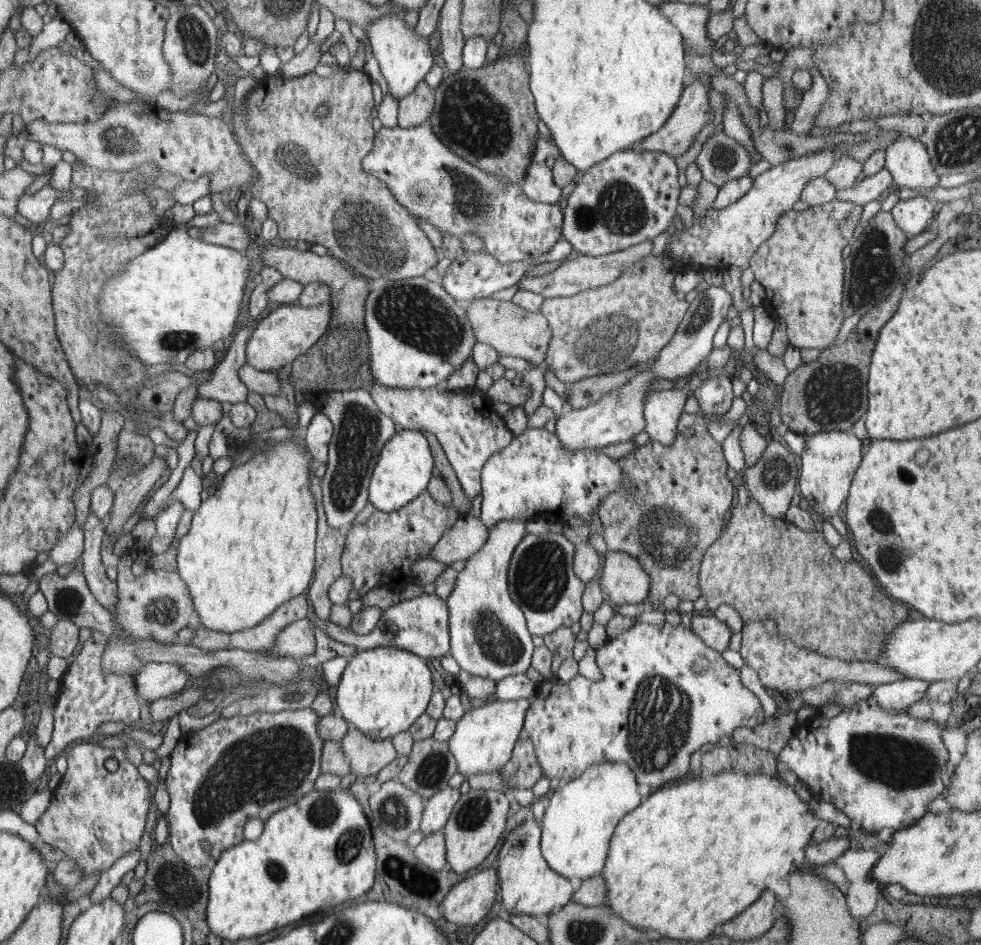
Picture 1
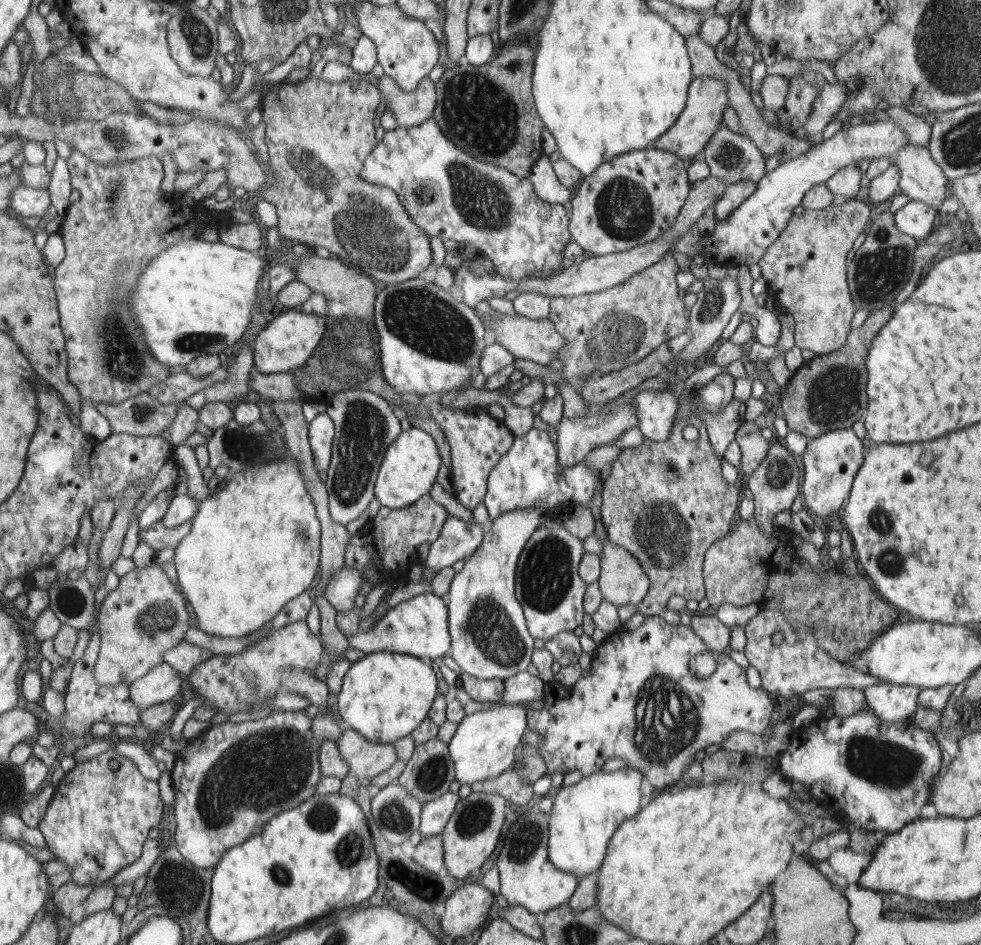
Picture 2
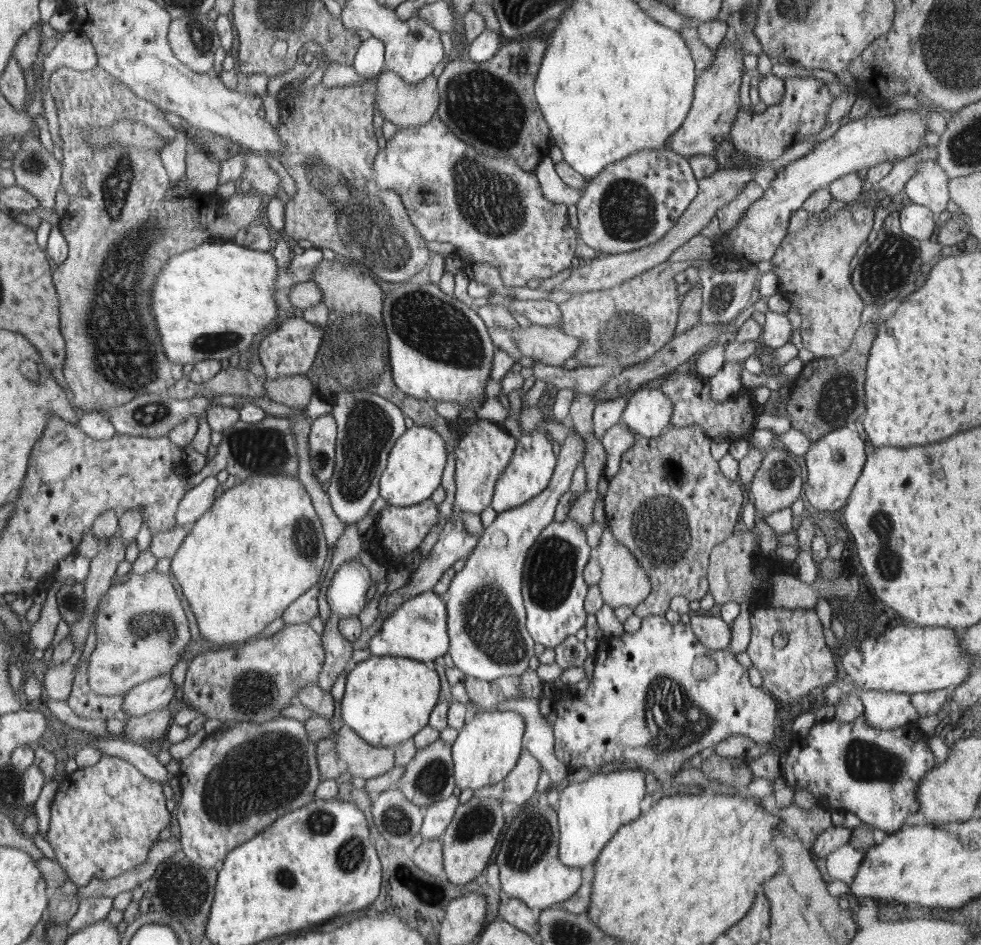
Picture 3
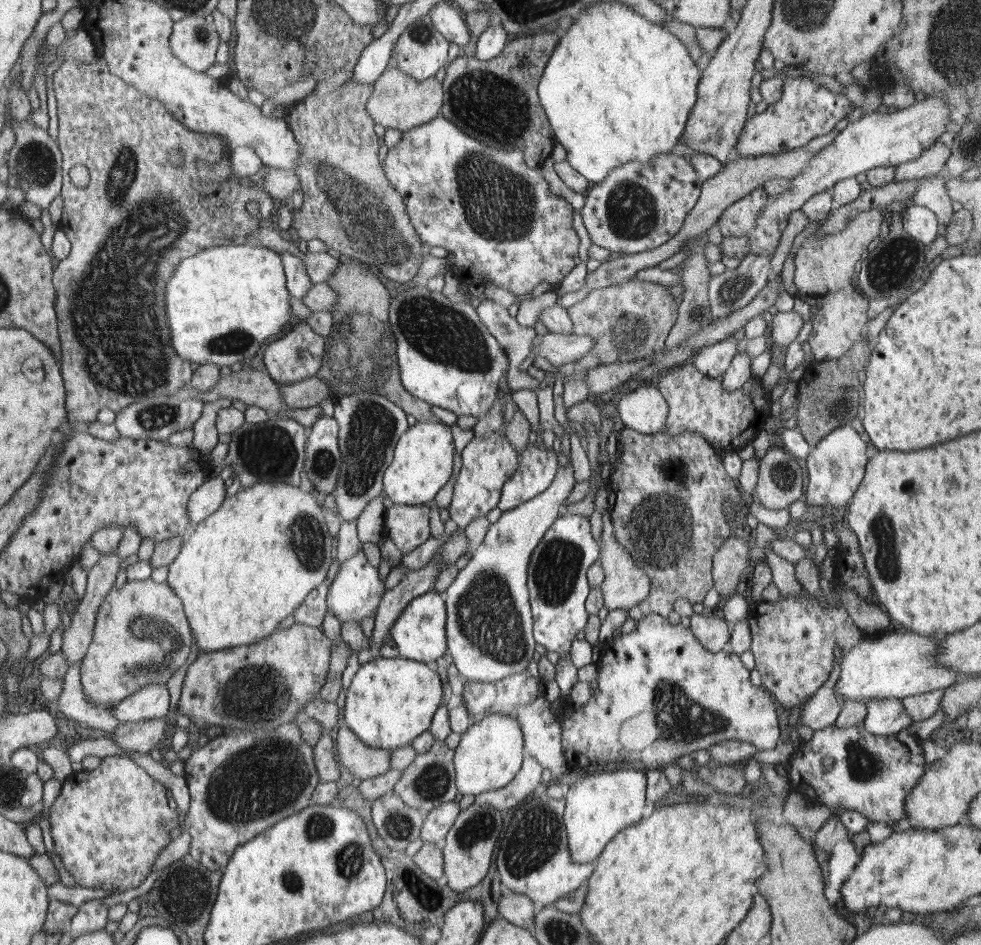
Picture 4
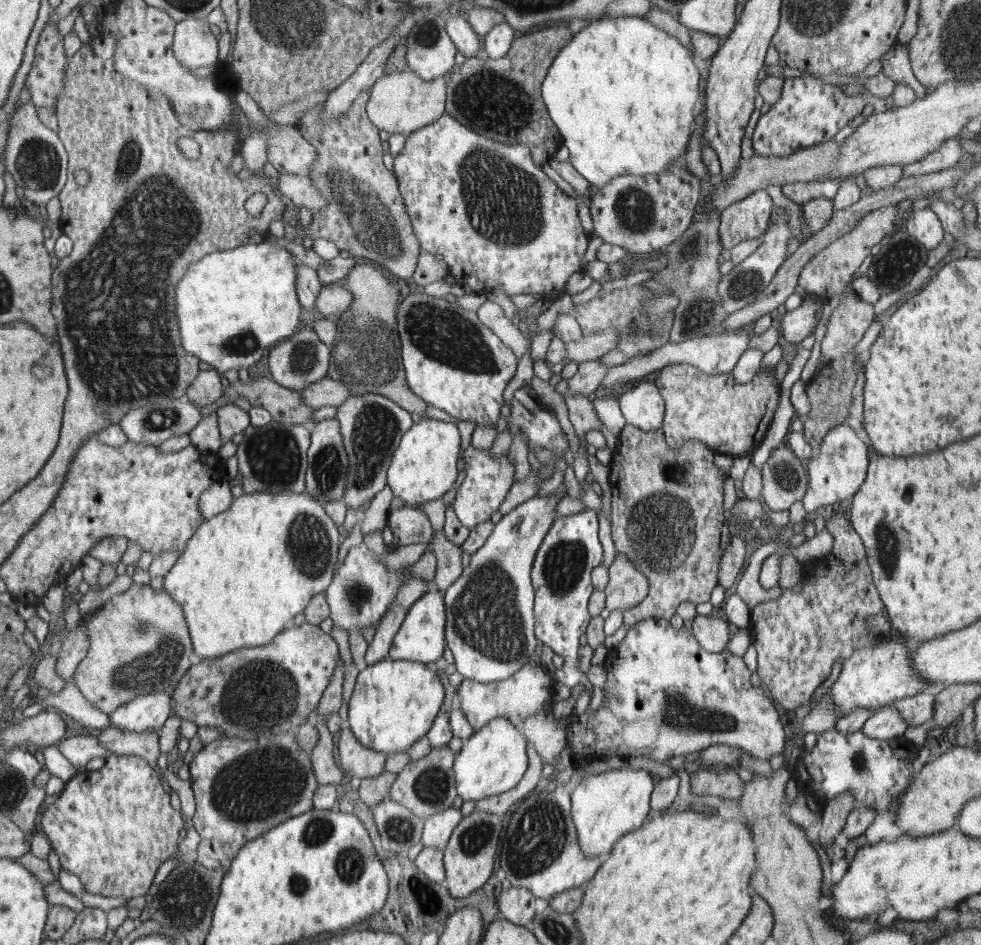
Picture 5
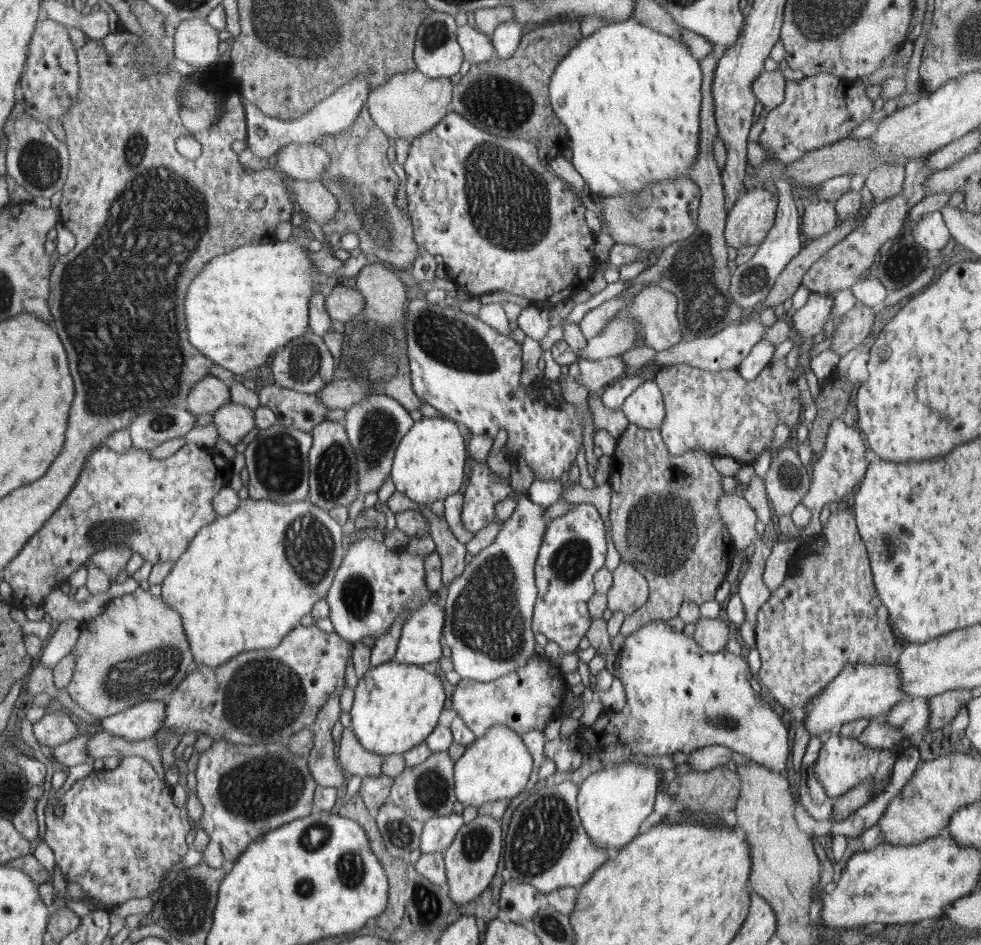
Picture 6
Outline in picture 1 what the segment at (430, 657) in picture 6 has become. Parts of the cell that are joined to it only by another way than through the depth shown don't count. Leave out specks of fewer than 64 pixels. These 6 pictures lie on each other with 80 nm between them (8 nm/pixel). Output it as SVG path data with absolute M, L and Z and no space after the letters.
M423 593L412 599L405 599L398 604L388 605L381 614L378 625L369 634L354 634L342 629L331 621L317 618L316 626L336 642L349 644L358 650L368 650L377 646L394 646L400 650L408 650L422 658L440 659L450 650L449 610L447 602L436 594Z

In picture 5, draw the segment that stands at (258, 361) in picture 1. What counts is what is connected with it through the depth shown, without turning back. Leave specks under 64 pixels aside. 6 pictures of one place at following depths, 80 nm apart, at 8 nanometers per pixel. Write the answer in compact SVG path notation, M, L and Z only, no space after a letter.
M310 327L286 339L280 346L275 346L268 354L268 368L272 379L282 386L297 391L326 377L331 364L333 364L333 349L324 344Z

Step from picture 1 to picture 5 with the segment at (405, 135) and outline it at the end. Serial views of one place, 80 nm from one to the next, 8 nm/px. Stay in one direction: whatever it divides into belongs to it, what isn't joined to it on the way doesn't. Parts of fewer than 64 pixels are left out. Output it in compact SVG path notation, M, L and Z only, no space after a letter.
M446 112L436 122L419 128L407 137L404 149L400 151L400 155L393 160L392 164L404 198L405 209L409 213L413 226L413 233L419 240L422 250L434 255L442 254L442 260L448 265L449 274L454 277L454 282L456 286L461 287L461 291L487 293L494 289L500 289L508 296L540 294L546 299L556 300L565 295L566 282L570 276L586 270L586 264L582 260L584 260L584 254L588 248L589 232L584 230L581 223L577 200L564 193L558 184L542 171L541 167L537 167L532 162L530 148L526 144L506 146L506 144L500 143L490 140L490 138L484 138L481 134L466 128Z

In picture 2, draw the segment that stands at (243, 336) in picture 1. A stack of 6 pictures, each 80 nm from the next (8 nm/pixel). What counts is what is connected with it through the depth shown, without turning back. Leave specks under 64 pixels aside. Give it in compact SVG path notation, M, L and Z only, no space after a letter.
M244 345L238 355L230 358L226 366L229 370L229 377L226 380L221 380L189 396L183 404L187 404L197 412L209 402L233 402L235 404L251 389L248 380L253 366L253 353Z

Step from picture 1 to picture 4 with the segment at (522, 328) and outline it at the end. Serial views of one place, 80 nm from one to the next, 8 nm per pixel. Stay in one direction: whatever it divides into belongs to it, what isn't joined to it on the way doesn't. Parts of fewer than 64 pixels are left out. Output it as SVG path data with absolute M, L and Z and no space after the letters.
M549 331L541 336L536 333L533 337L533 350L548 359L557 368L563 364L578 362L584 356L594 352L595 338L590 335L556 334Z

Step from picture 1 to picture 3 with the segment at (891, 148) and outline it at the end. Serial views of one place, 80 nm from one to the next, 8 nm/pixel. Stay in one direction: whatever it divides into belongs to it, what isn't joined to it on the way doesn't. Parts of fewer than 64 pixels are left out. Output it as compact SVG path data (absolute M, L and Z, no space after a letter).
M920 161L915 176L905 184L901 195L908 202L927 206L943 220L947 216L946 205L950 202L946 171L934 161Z

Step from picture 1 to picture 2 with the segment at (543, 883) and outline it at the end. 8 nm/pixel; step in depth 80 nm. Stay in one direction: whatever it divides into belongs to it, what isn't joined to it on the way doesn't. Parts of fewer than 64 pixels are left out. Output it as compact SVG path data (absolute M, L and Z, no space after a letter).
M539 806L527 807L527 811L520 815L509 828L504 838L504 844L502 844L502 850L500 850L496 860L496 866L500 870L501 894L506 898L509 905L523 906L531 913L539 913L567 904L570 900L579 883L578 878L575 874L558 870L558 867L554 866L548 856L548 847L549 813L541 811Z

